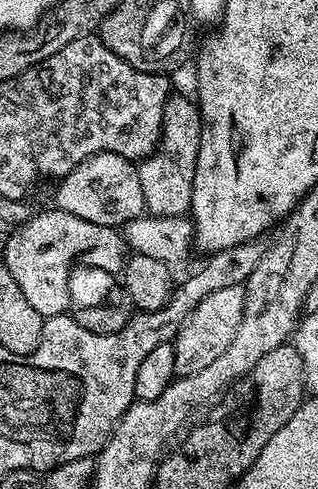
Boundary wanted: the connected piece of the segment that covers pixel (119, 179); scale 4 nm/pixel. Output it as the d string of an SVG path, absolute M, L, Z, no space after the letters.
M100 152L80 162L57 184L54 198L61 213L72 212L80 220L100 224L104 228L122 228L133 218L143 217L146 210L144 188L140 188L138 166L133 161L112 152Z

